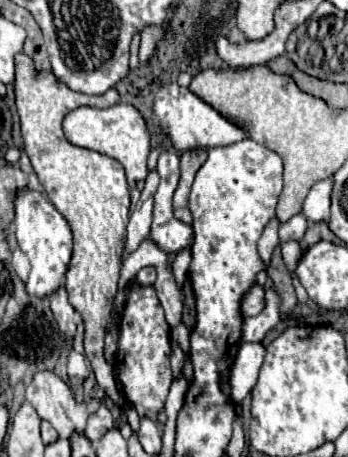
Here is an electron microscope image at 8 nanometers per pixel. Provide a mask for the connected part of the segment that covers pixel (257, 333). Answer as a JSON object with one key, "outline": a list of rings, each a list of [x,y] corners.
{"outline":[[[265,290],[265,310],[259,316],[243,318],[241,340],[243,342],[261,342],[263,336],[279,322],[279,296],[277,292]]]}

